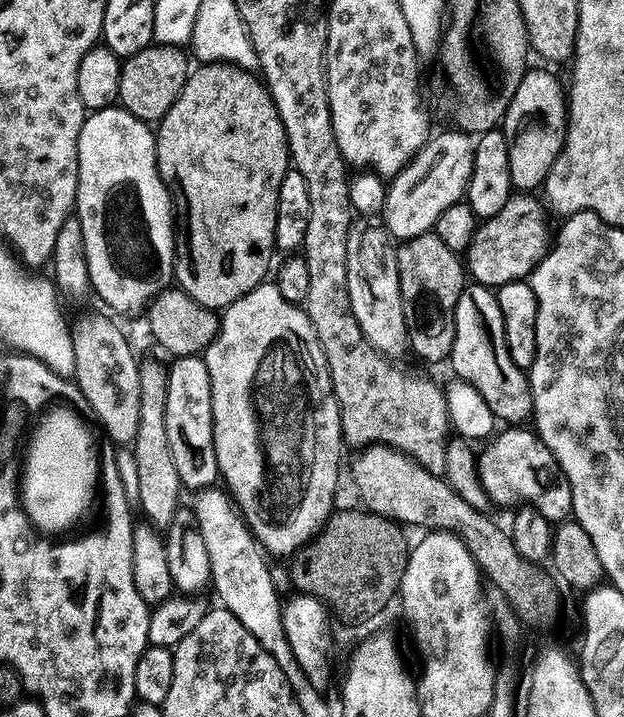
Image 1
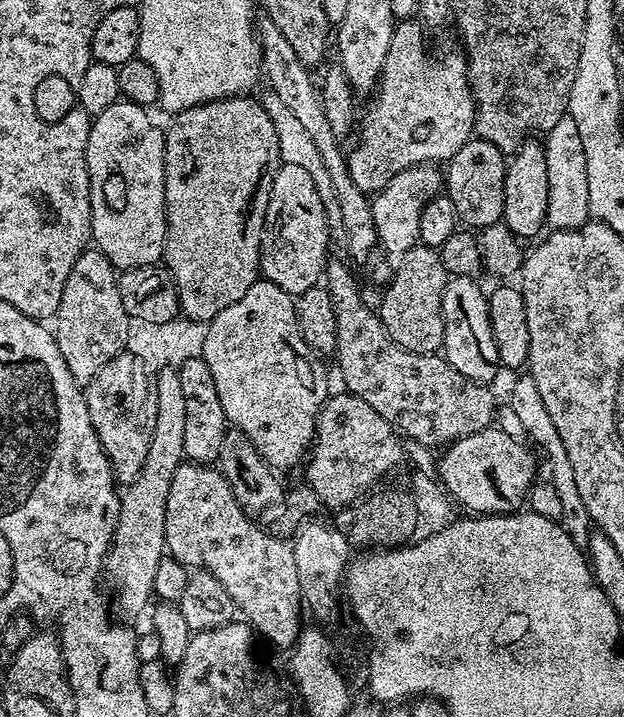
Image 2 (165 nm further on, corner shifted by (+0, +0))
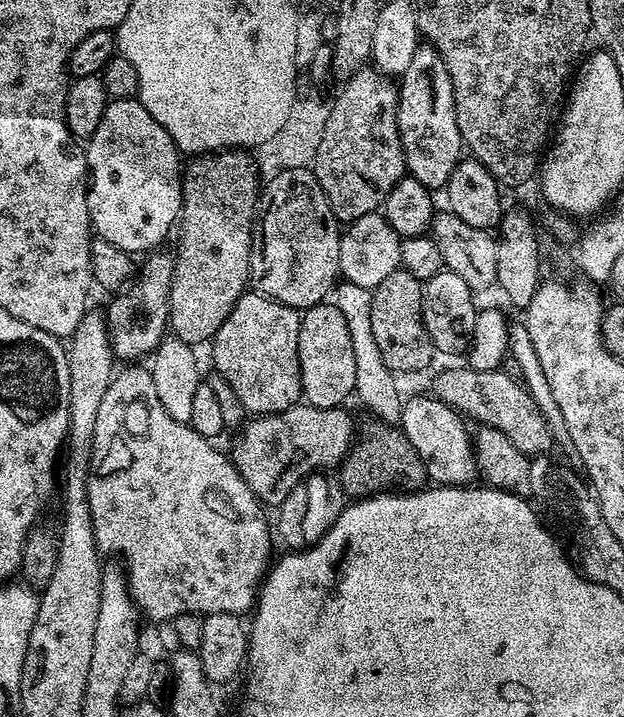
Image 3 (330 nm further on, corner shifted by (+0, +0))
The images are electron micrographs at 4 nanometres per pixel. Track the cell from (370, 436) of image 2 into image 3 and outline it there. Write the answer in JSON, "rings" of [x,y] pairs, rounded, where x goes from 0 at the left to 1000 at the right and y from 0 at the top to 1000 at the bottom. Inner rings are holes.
{"rings":[[[482,561],[450,575],[433,577],[431,580],[410,580],[409,583],[399,584],[396,590],[377,604],[377,607],[380,607],[378,615],[372,619],[372,632],[369,630],[372,650],[381,654],[386,671],[397,679],[397,685],[409,689],[412,699],[415,699],[418,704],[431,706],[429,703],[436,703],[434,706],[447,706],[458,695],[458,689],[465,689],[465,683],[471,683],[471,678],[478,678],[487,665],[511,660],[514,656],[526,656],[519,653],[532,653],[537,647],[540,651],[540,649],[550,643],[551,637],[558,635],[558,629],[564,626],[567,618],[567,591],[564,597],[564,580],[554,570],[556,568],[551,566],[542,569],[511,569],[502,563]]]}

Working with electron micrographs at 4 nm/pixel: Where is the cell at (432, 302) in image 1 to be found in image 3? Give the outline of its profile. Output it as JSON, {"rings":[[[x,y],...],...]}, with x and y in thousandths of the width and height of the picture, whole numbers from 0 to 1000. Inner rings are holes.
{"rings":[[[636,377],[614,388],[612,393],[595,404],[593,445],[601,480],[606,481],[619,510],[633,522],[673,519],[692,508],[692,473],[676,444],[678,403],[678,395],[663,388],[663,382]]]}

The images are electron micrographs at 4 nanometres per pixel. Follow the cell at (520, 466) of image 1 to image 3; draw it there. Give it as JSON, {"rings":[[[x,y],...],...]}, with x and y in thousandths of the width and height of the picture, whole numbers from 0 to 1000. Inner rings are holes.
{"rings":[[[689,550],[652,554],[638,590],[641,601],[657,611],[657,622],[670,628],[688,671],[699,678],[750,678],[764,668],[763,635],[748,594],[745,582]]]}

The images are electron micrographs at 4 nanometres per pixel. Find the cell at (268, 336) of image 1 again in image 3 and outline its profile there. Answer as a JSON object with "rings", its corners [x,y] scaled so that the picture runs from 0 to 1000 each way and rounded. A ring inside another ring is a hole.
{"rings":[[[409,404],[393,406],[383,421],[372,428],[362,449],[337,476],[338,512],[369,536],[397,577],[431,580],[482,562],[481,506],[478,505],[478,460],[482,437],[452,421],[420,413]]]}

